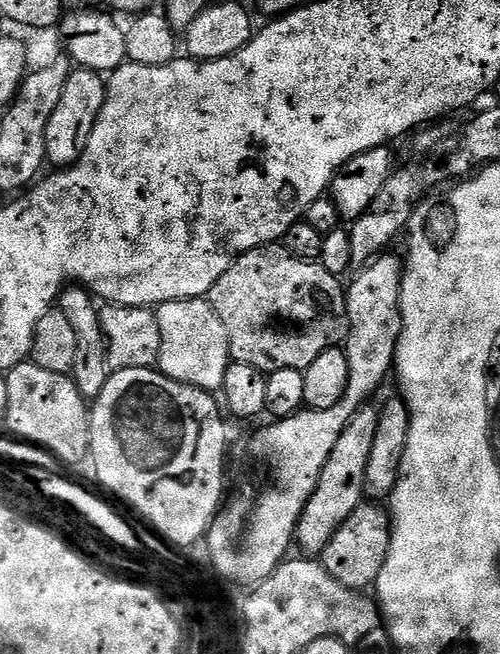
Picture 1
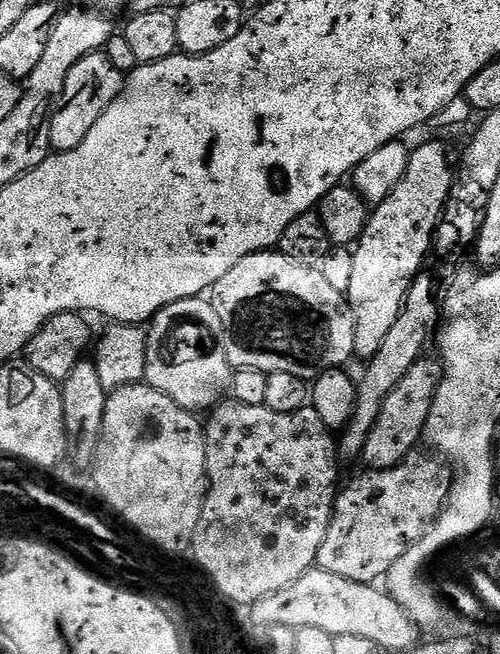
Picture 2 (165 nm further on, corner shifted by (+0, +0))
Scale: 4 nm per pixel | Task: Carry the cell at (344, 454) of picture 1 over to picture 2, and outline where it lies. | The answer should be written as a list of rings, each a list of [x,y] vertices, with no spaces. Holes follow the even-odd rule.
[[[428,270],[421,271],[406,294],[404,309],[398,314],[398,322],[394,322],[394,327],[386,336],[386,342],[382,344],[378,354],[367,361],[368,369],[365,370],[364,377],[359,377],[354,414],[348,427],[343,429],[342,439],[338,444],[339,451],[345,457],[359,457],[363,453],[366,440],[370,438],[378,416],[382,414],[382,402],[390,398],[390,390],[394,390],[394,386],[398,386],[398,382],[402,382],[402,378],[410,374],[410,366],[414,366],[425,355],[424,347],[431,336],[433,339],[437,335],[441,323],[442,304],[441,301],[436,301],[436,280]]]

